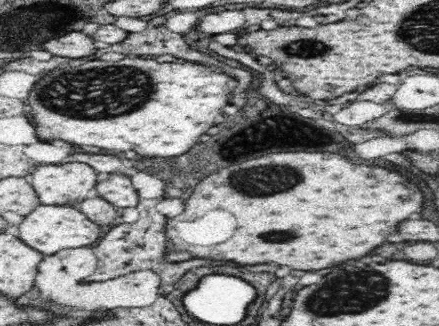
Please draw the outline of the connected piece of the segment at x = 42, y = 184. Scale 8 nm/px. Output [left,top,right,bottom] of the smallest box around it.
[29,162,98,206]

